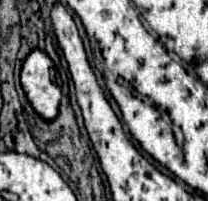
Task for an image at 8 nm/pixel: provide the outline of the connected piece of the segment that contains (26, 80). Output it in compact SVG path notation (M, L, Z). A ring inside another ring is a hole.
M33 49L21 69L21 85L33 109L43 119L55 119L61 101L61 81L51 57L43 49Z

